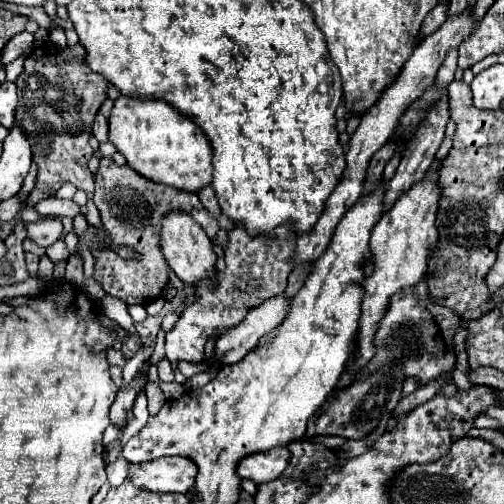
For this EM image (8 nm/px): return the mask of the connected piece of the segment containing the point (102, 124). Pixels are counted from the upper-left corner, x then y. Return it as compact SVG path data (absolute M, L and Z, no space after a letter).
M101 113L95 117L95 123L93 123L93 135L97 137L99 143L107 141L107 119L105 119Z

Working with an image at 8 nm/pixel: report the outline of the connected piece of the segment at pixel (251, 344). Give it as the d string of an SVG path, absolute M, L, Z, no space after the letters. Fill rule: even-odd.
M277 295L259 305L257 309L253 309L253 313L249 313L249 317L245 317L245 321L241 321L237 329L233 329L233 333L227 333L225 337L221 337L221 341L215 343L221 363L223 365L237 363L249 351L253 351L263 335L281 325L289 311L289 305L291 305L289 297Z

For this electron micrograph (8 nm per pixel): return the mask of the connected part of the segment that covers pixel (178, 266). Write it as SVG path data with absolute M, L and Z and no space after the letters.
M169 211L163 217L159 241L161 241L161 251L163 251L169 267L175 271L175 275L185 285L197 285L197 281L201 281L201 279L213 279L215 277L217 255L213 253L213 243L205 235L201 225L193 217L189 217L185 211Z

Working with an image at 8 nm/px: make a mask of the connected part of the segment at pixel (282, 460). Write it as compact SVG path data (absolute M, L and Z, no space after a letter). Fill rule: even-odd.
M273 447L265 453L251 453L239 461L237 473L243 479L253 479L255 483L273 481L273 477L279 477L285 471L289 457L291 453L287 447Z

